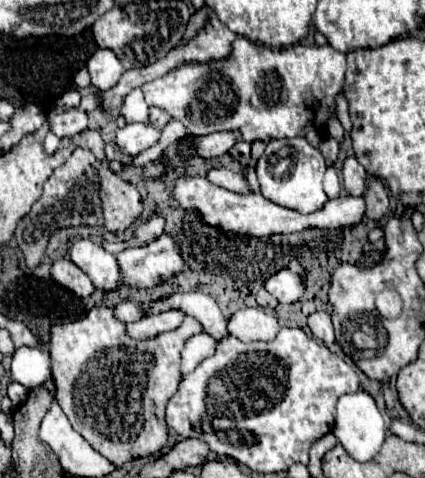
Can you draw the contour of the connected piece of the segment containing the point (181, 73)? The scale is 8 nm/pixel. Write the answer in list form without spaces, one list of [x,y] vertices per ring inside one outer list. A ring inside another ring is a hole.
[[[243,37],[233,43],[233,51],[225,61],[213,61],[205,65],[181,65],[179,69],[159,77],[151,83],[145,83],[143,95],[149,107],[161,107],[171,117],[179,119],[187,125],[191,135],[209,135],[215,131],[239,129],[243,141],[253,143],[257,139],[283,139],[303,135],[305,125],[319,125],[319,129],[327,123],[329,113],[335,113],[335,97],[343,89],[345,79],[345,55],[331,49],[331,45],[315,47],[315,45],[291,45],[283,51],[271,51],[253,41],[245,41]]]

